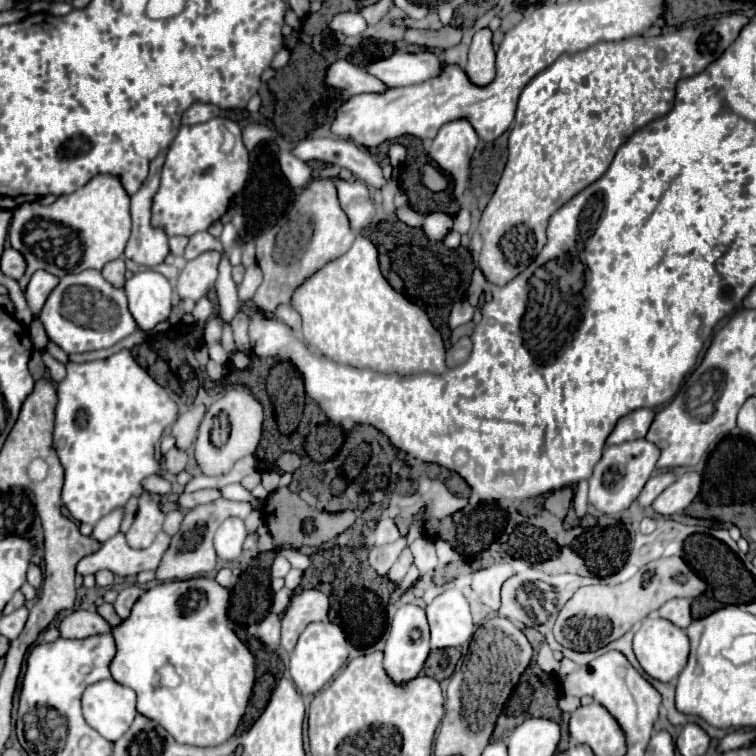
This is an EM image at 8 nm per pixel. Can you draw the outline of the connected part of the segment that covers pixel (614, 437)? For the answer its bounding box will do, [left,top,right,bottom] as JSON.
[606,409,654,445]

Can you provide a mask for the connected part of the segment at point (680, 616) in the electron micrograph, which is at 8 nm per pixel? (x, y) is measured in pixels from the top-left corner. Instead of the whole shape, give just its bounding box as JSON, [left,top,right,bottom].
[658,599,692,629]

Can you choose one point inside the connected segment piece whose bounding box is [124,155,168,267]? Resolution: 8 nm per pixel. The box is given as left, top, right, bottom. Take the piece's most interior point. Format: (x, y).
(148, 246)

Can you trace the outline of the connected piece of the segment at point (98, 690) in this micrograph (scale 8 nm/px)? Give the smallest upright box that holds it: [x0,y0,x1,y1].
[82,679,136,743]

